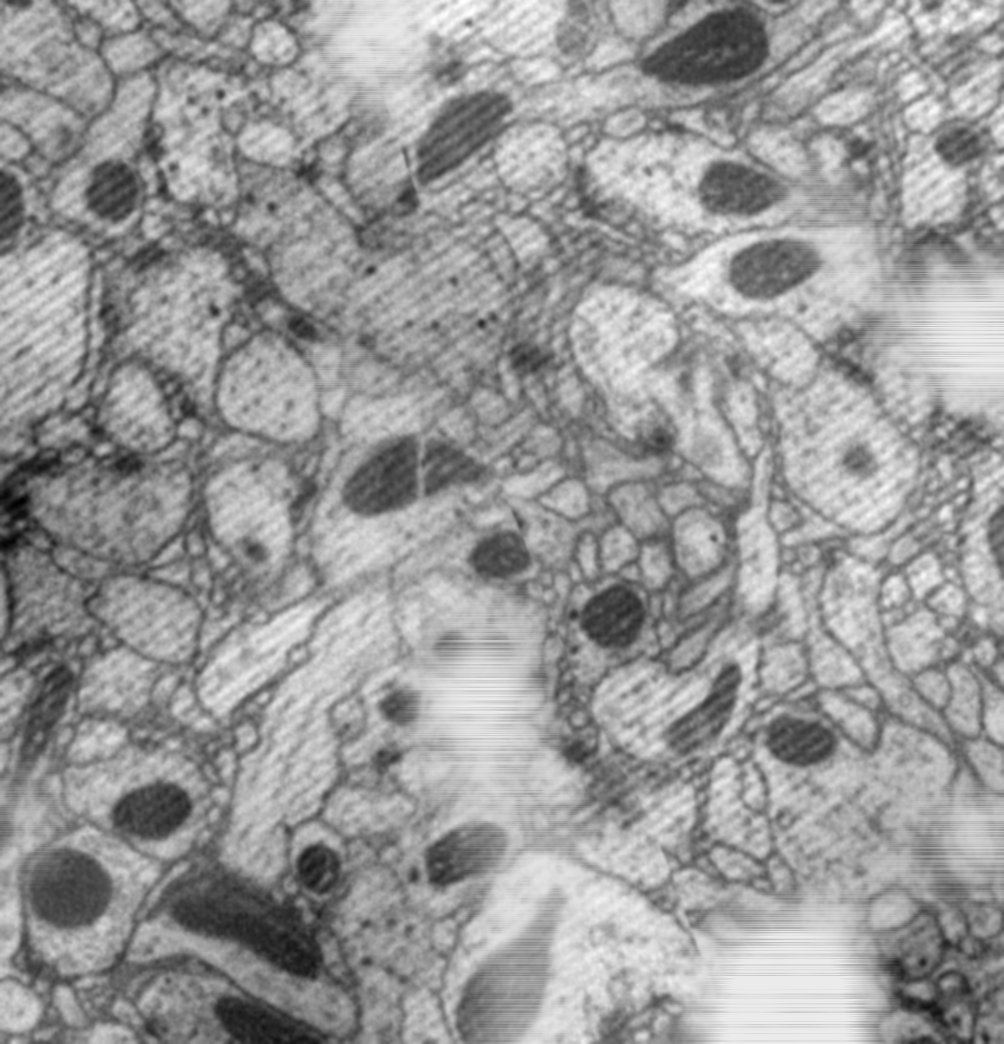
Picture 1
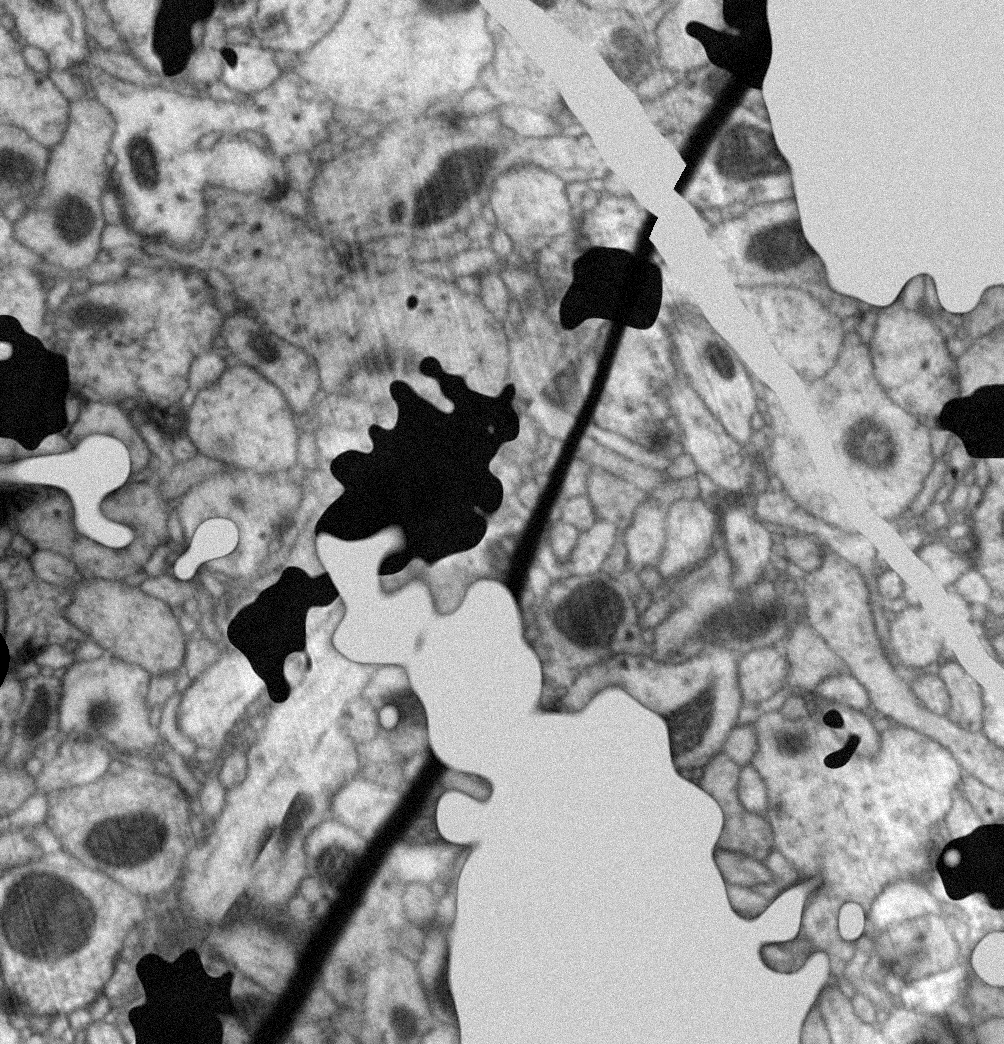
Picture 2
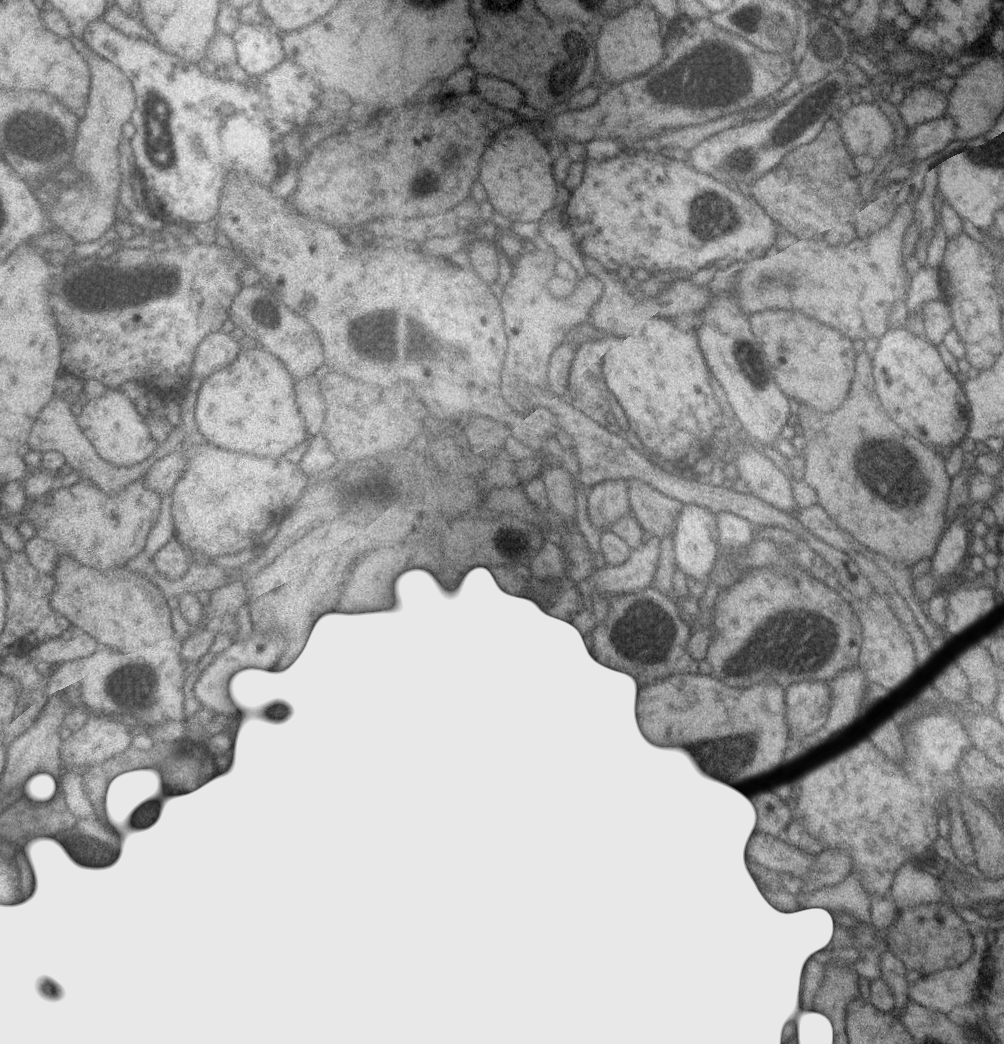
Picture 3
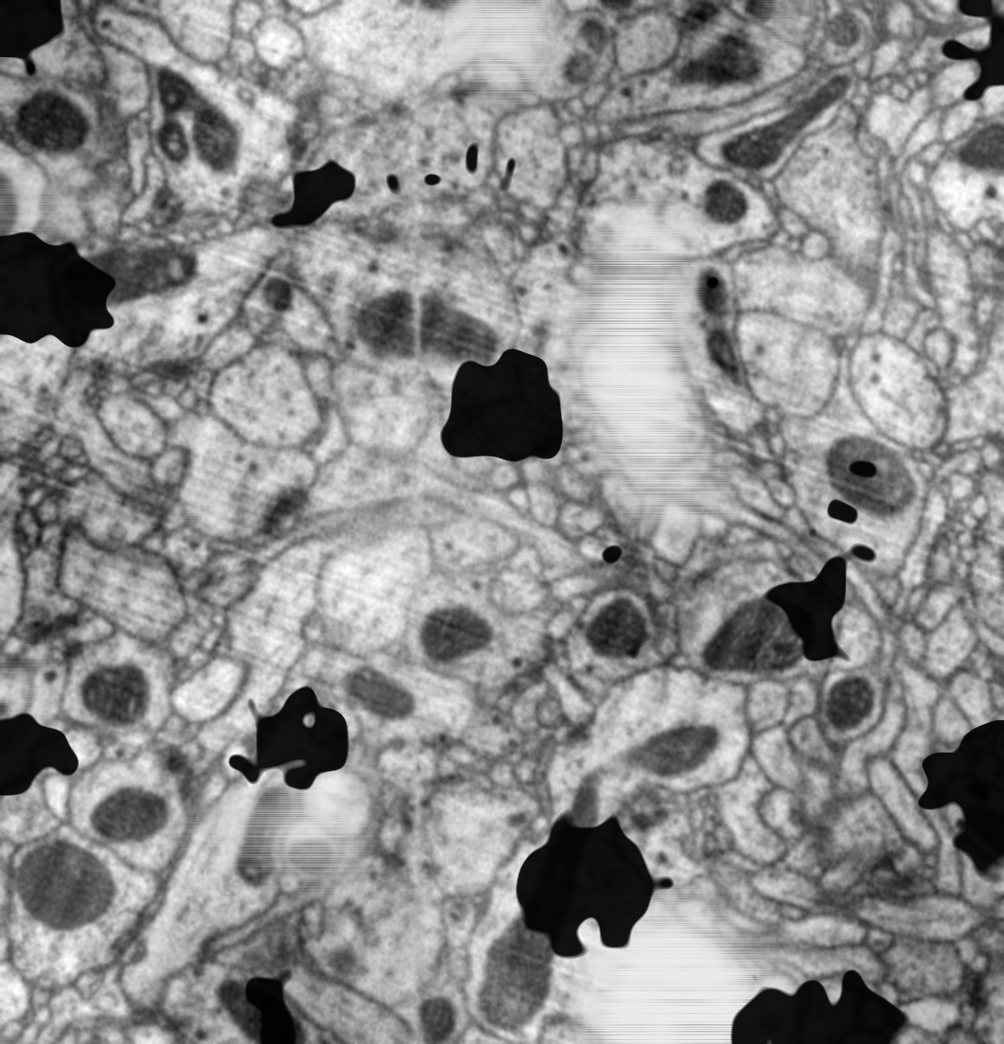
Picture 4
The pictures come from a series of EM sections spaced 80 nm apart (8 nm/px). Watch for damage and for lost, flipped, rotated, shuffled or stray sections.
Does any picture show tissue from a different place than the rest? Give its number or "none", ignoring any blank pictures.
none

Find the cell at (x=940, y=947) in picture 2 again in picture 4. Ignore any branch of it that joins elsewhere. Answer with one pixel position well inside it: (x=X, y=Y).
(x=923, y=969)

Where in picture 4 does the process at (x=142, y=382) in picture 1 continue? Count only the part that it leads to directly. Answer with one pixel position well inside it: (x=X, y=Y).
(x=131, y=426)

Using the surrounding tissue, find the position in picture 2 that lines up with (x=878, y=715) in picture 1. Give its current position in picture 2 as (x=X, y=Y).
(x=872, y=714)

